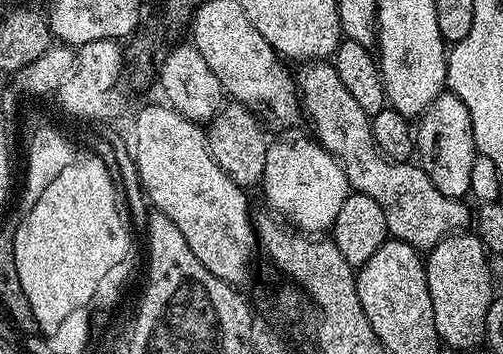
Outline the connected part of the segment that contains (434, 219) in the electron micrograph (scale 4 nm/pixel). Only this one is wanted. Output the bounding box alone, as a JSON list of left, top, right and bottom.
[296,61,471,253]

